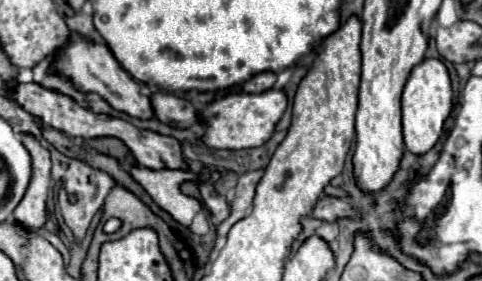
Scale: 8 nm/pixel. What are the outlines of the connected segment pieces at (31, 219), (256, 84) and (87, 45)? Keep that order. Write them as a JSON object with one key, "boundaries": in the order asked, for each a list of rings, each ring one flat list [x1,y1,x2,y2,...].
{"boundaries":[[[23,135,23,145,27,147,33,159,33,179,29,189,13,213,15,223,23,225,29,231,39,231,47,223,47,191,49,191,49,175,51,175,51,159,47,149,39,147,31,135]],[[271,71,259,73,259,75,251,77,251,79,243,85,243,91,245,91,245,93,263,93,263,91,267,91,267,89,273,87,275,79,277,79,277,77,275,77,275,73,271,73]],[[83,37,73,39,65,49,61,49,57,53,57,61,53,63,53,69,57,73,69,77,77,89,81,89,85,93,99,93,117,111,123,111,123,113,137,117,137,119,153,119,155,117,153,107,151,107,151,99,143,97,139,93,139,83,121,67,121,63,113,57,109,47,105,47,105,45,93,43]]]}

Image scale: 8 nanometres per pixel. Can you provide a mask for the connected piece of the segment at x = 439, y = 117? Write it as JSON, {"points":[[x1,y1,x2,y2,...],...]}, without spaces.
{"points":[[425,59,417,67,413,67,401,97,403,141,411,153,423,155,439,141,443,123,451,113,451,99,453,99,453,89,451,89,449,71,441,59]]}

